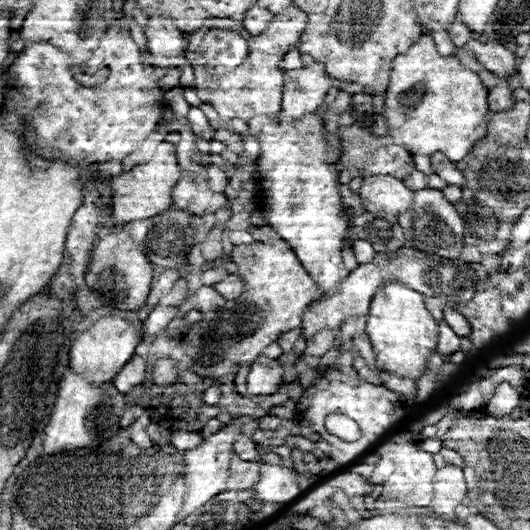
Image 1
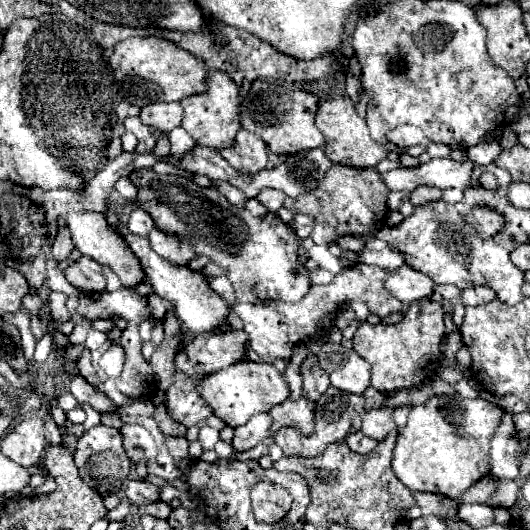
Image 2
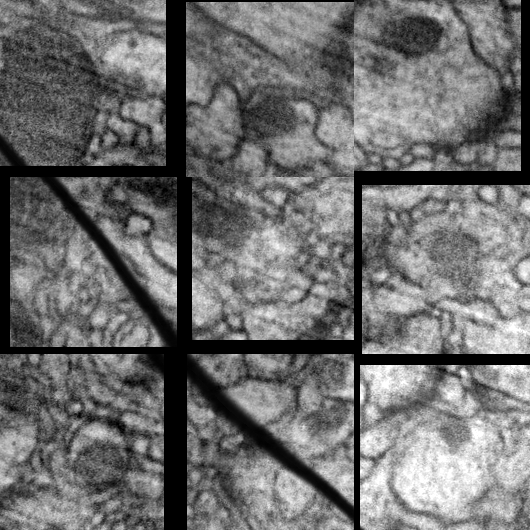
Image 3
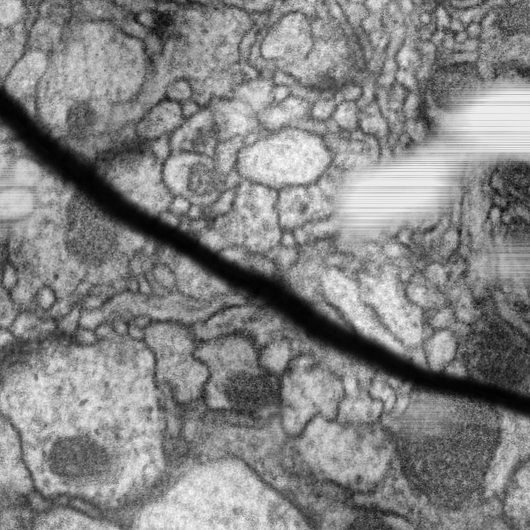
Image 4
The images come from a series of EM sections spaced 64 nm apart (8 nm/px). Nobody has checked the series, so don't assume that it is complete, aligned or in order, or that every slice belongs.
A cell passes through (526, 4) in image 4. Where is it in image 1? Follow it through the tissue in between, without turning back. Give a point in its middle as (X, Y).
(510, 464)

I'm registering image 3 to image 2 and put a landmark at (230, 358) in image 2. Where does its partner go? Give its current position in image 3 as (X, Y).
(222, 375)

